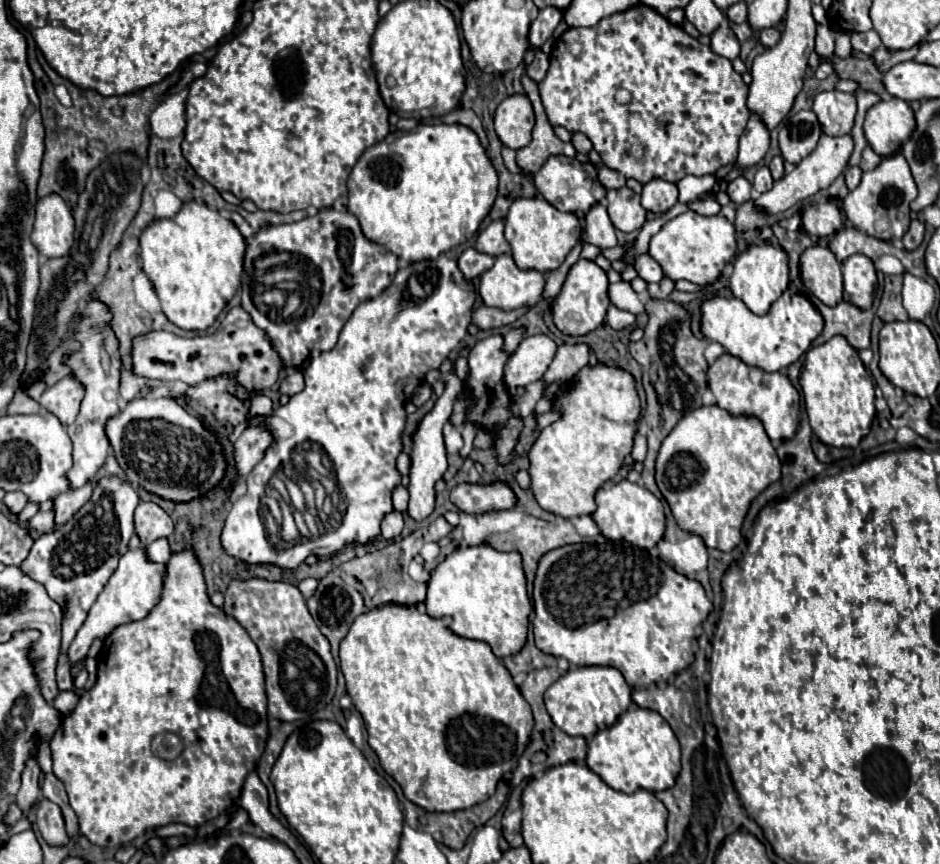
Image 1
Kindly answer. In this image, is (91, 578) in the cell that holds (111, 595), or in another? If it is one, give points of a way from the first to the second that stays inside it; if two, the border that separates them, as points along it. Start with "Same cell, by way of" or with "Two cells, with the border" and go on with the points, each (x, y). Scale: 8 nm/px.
Two cells, with the border (84, 624), (90, 608), (98, 599), (100, 592), (102, 592), (108, 580), (112, 577), (112, 574), (116, 571), (119, 561), (124, 554)

